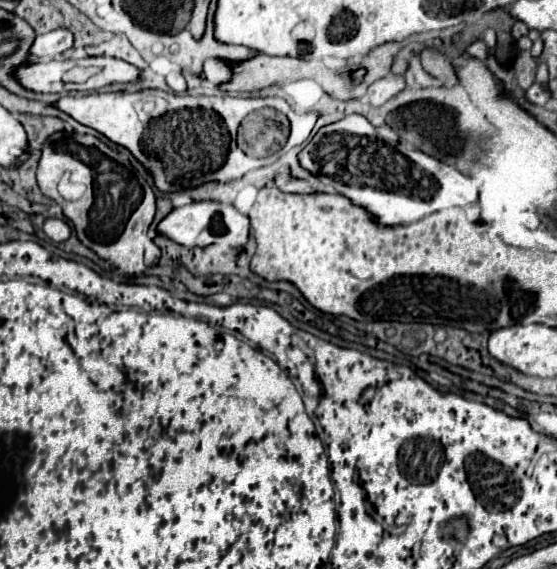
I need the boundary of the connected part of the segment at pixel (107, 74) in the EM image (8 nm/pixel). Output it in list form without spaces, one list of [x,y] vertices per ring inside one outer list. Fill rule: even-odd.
[[[97,57],[97,73],[91,75],[85,83],[67,83],[63,79],[63,91],[93,91],[111,83],[133,83],[139,79],[139,69],[127,61],[115,57]]]

